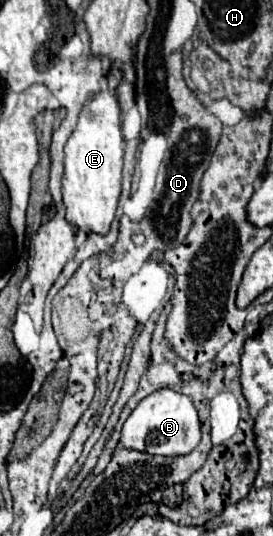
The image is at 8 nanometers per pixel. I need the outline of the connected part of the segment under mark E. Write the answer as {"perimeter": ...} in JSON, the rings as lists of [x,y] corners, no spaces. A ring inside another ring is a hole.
{"perimeter":[[[101,89],[93,95],[79,115],[77,129],[65,145],[65,175],[63,175],[63,203],[67,209],[67,223],[77,231],[107,235],[115,219],[117,201],[121,195],[121,167],[123,167],[125,139],[121,133],[121,111],[117,93]]]}

